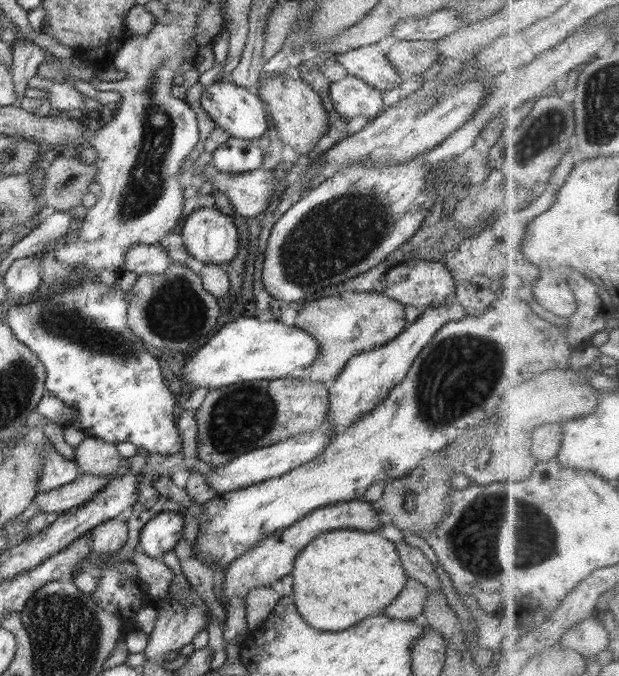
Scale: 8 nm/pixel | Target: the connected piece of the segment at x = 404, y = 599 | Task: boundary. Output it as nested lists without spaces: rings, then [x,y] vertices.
[[[409,578],[396,600],[384,610],[384,615],[397,620],[420,619],[428,596],[425,584]]]

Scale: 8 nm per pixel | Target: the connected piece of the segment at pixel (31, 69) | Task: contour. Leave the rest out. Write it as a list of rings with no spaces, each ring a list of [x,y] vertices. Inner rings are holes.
[[[16,42],[12,44],[11,74],[14,84],[14,91],[18,98],[16,106],[20,106],[20,100],[25,98],[26,89],[29,88],[29,81],[37,76],[38,67],[44,62],[44,51],[34,42]]]

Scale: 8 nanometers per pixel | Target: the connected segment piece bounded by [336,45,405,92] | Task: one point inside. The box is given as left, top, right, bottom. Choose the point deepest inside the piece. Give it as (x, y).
(370, 64)

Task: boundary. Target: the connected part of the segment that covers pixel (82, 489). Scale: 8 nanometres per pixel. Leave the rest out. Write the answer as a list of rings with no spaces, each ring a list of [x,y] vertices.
[[[80,473],[73,482],[67,486],[60,486],[47,492],[39,492],[33,499],[38,505],[39,513],[55,512],[65,513],[68,510],[81,506],[90,498],[95,498],[100,490],[105,490],[110,479],[118,477],[120,474],[112,476],[96,476],[96,474]]]

